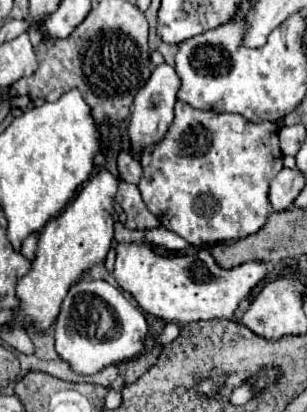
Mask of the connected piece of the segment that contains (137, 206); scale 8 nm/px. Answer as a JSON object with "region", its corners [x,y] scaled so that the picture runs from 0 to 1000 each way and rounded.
{"region":[[[394,444],[375,483],[407,512],[407,527],[414,527],[407,551],[414,556],[505,556],[505,551],[524,546],[518,532],[466,493],[459,468],[453,468],[453,459],[440,449]]]}

